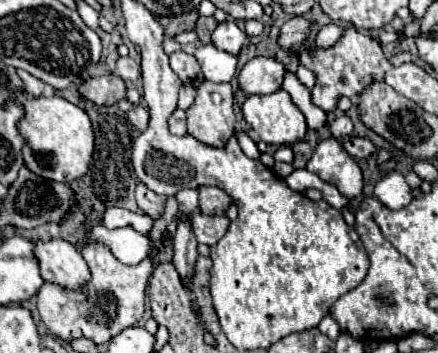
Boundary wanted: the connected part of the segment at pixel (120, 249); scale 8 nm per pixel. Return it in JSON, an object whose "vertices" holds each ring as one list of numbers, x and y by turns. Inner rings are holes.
{"vertices":[[96,224,88,234,90,240,100,240,112,248,114,256,124,264,138,264,148,254,154,252,154,242,150,236,136,232,134,228,118,228,106,230,102,224]]}

